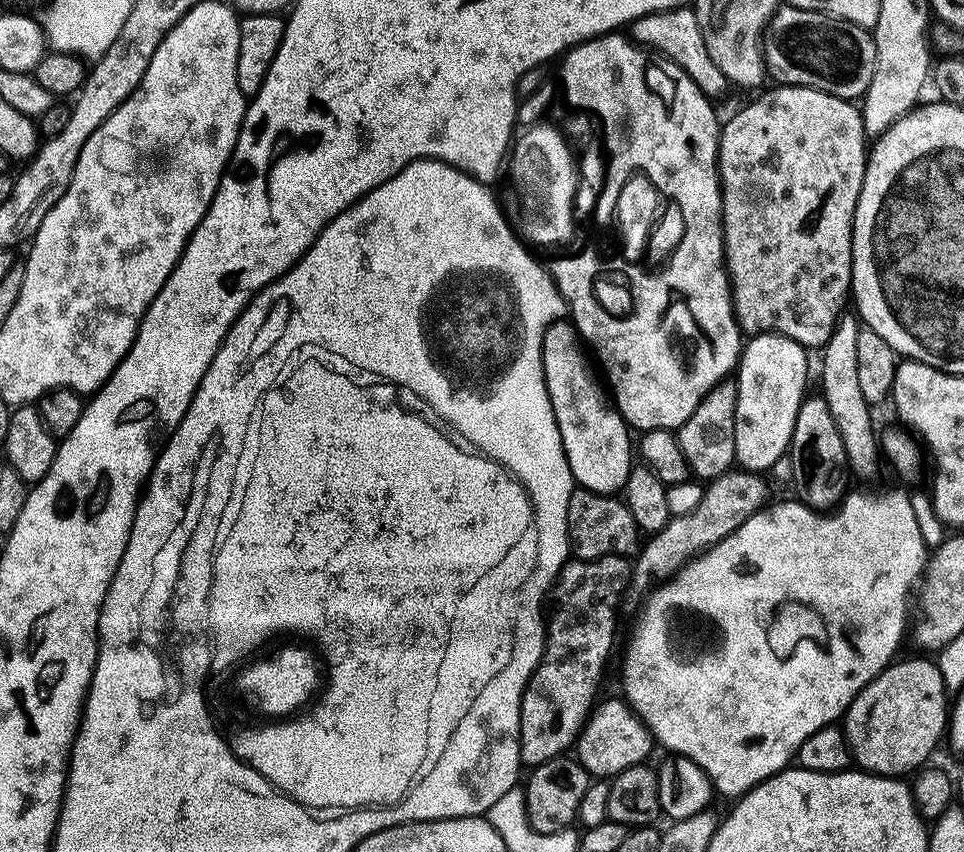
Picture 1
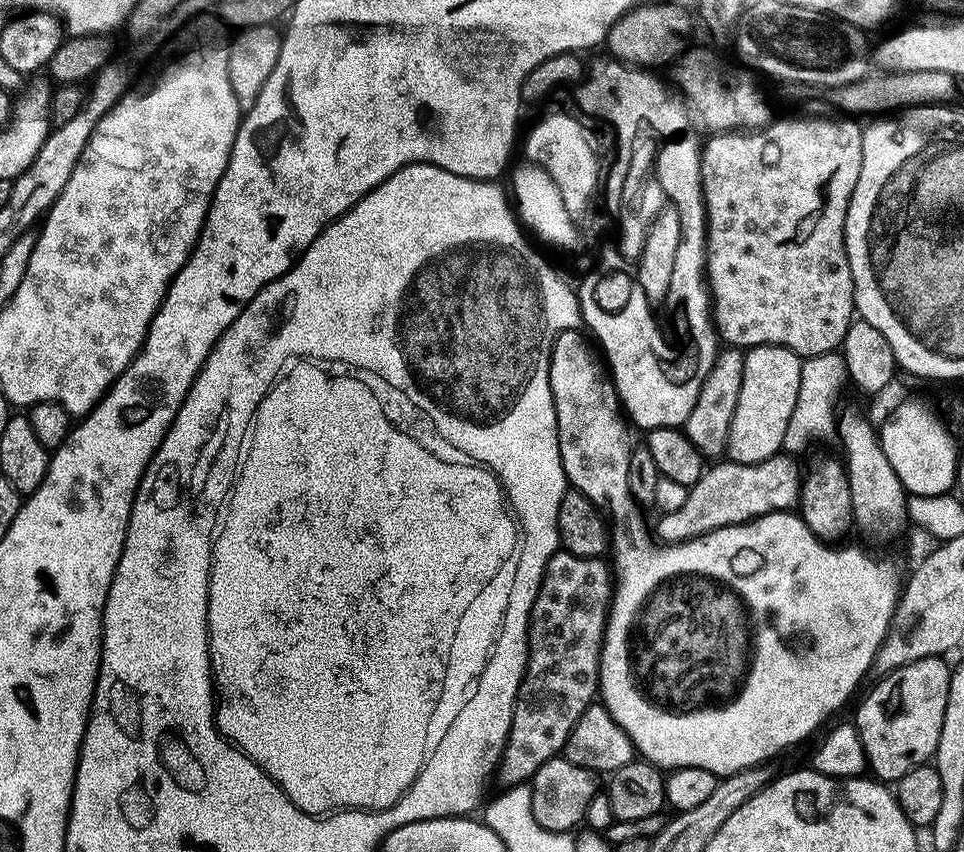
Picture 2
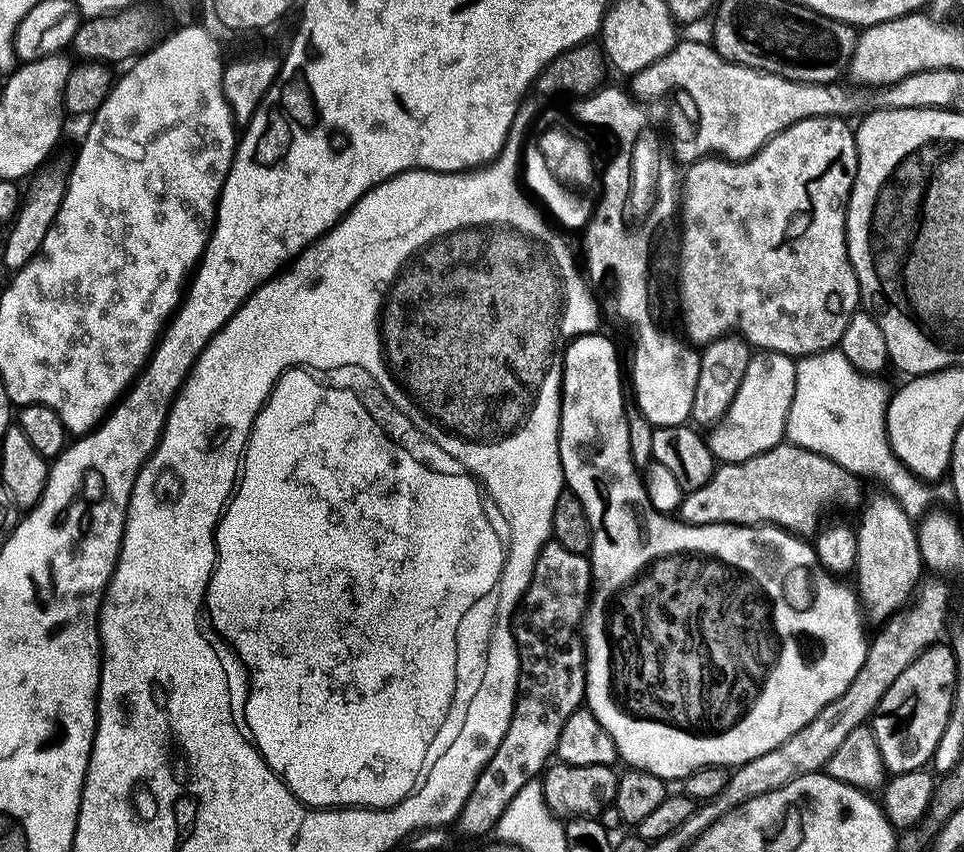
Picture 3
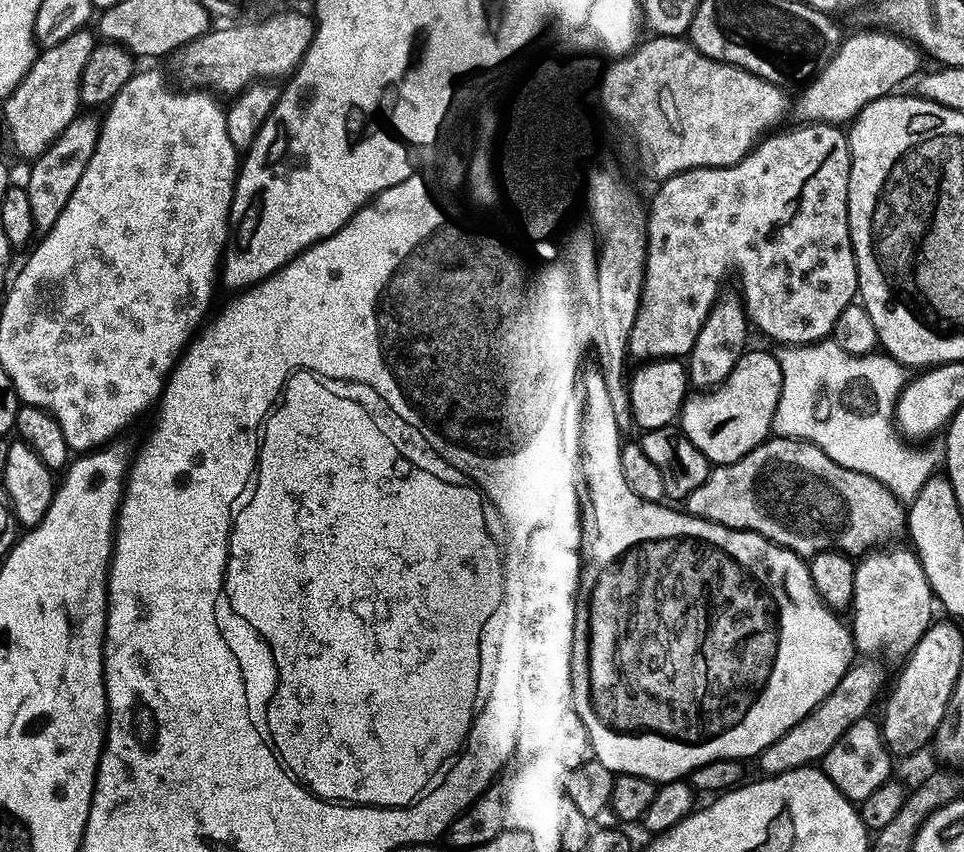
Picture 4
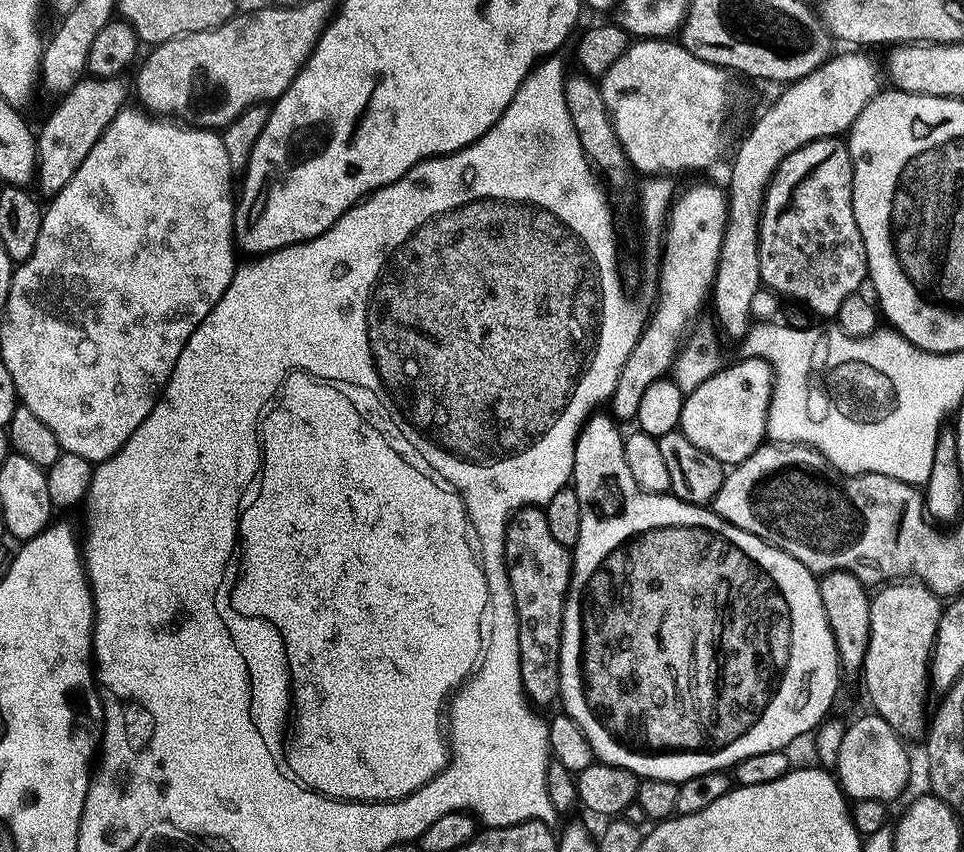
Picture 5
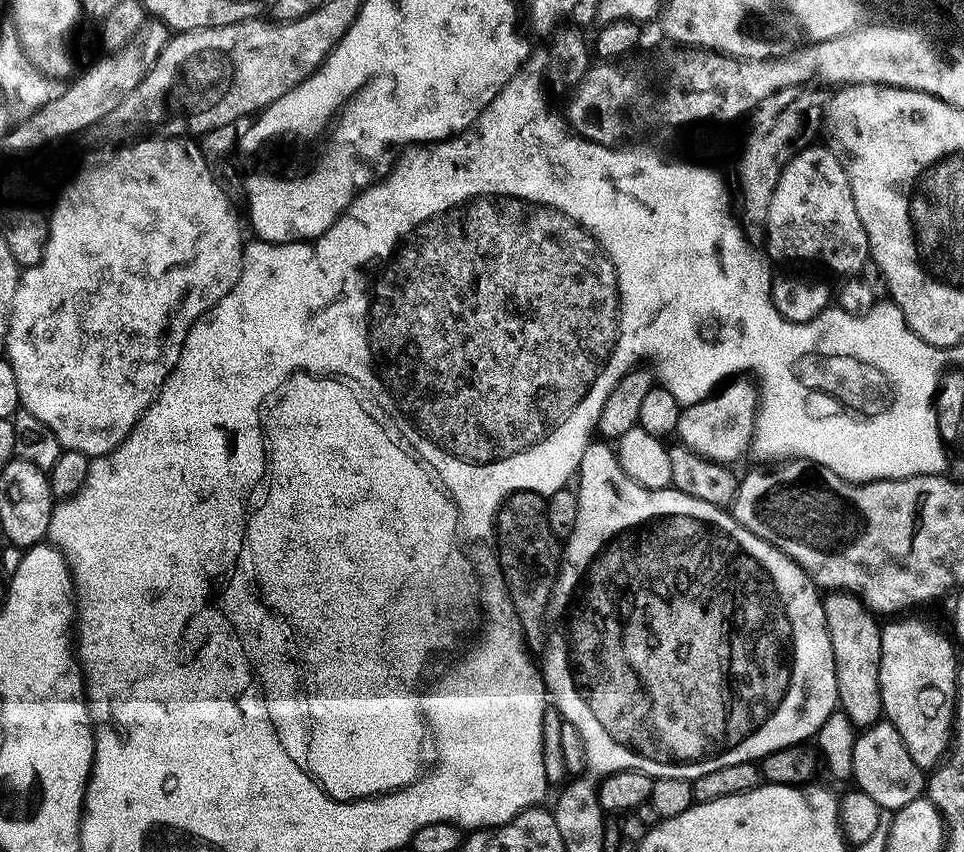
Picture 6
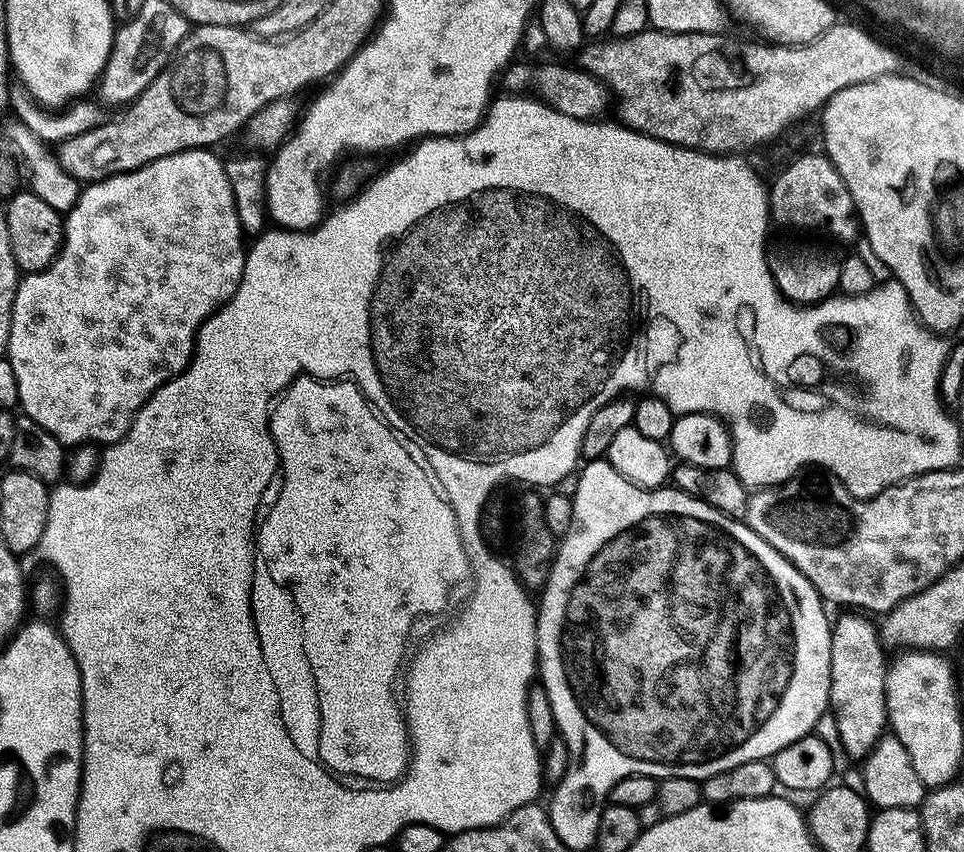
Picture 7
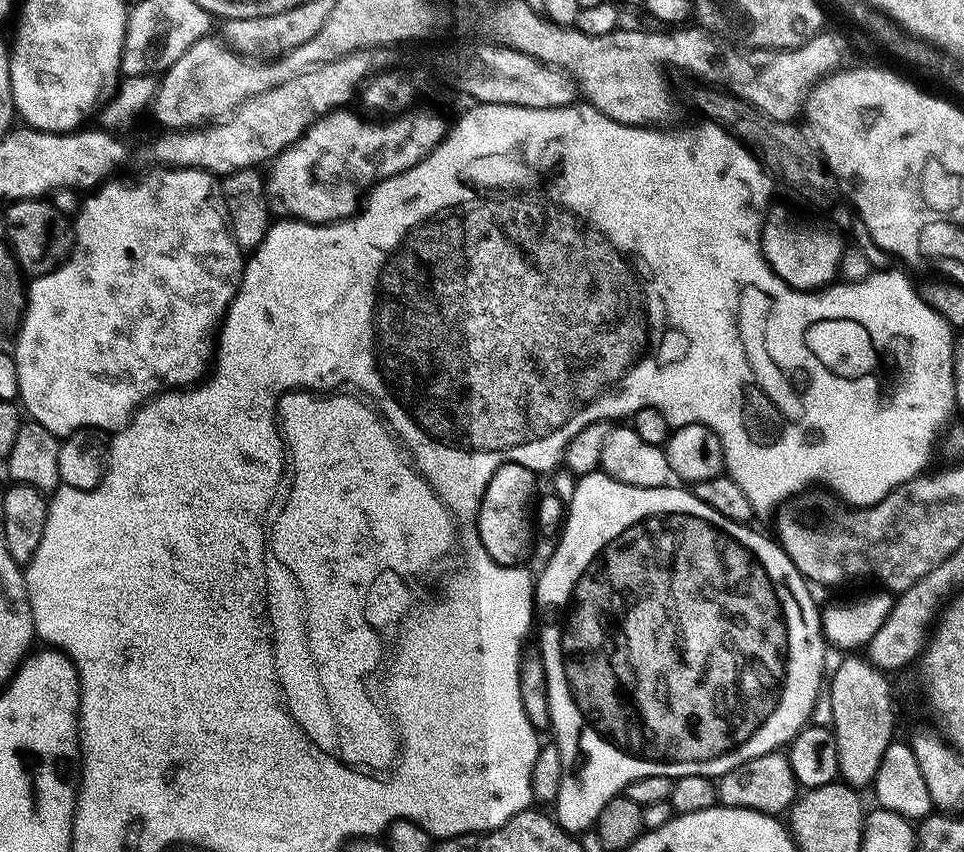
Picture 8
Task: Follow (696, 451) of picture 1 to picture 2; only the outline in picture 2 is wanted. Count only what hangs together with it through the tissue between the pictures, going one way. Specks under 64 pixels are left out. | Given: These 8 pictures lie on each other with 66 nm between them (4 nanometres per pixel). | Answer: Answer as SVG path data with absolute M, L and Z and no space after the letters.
M740 350L721 351L714 370L710 370L702 386L702 394L698 394L698 402L694 402L694 410L682 429L705 458L723 457L727 453L730 430L734 414L738 414L738 398L742 398L742 382L745 378L745 353Z

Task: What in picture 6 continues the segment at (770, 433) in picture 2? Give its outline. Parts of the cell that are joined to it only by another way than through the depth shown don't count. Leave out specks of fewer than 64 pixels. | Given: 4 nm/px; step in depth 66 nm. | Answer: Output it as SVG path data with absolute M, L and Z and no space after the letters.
M740 378L697 404L687 405L680 413L680 421L676 427L676 436L679 443L689 448L694 454L698 454L707 460L713 460L719 464L735 465L735 460L740 460L749 455L752 439L756 437L756 412L760 408L760 394L755 383L747 384L747 379Z

